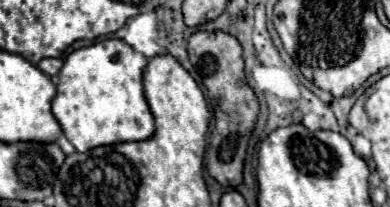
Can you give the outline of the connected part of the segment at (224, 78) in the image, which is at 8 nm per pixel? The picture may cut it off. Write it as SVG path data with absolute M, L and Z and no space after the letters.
M194 32L188 40L188 54L190 54L190 62L200 72L200 78L204 78L208 96L216 100L216 108L214 108L216 126L210 136L210 146L206 152L208 156L206 170L222 186L232 186L232 188L240 186L248 138L252 134L258 116L258 100L244 80L242 46L234 36L226 32Z

